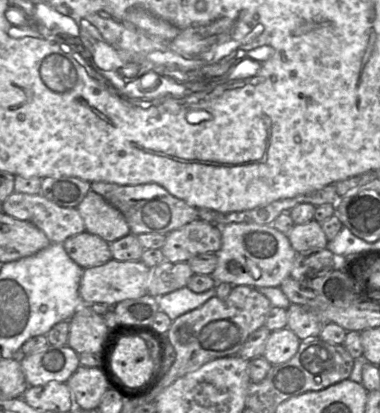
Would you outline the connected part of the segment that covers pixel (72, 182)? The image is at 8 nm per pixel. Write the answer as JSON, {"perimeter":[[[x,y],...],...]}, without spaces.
{"perimeter":[[[50,176],[41,180],[39,194],[61,207],[77,208],[91,185],[78,177]]]}

